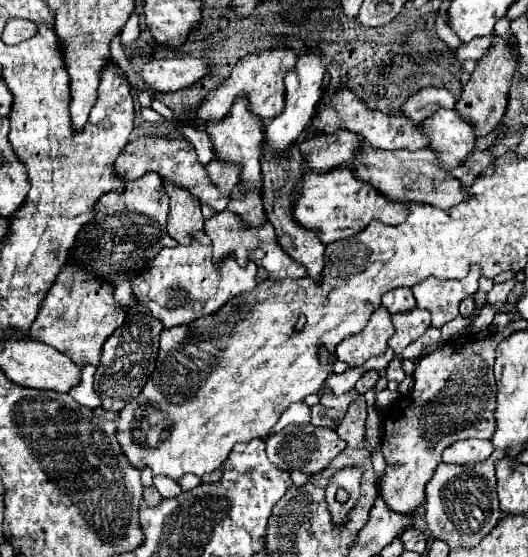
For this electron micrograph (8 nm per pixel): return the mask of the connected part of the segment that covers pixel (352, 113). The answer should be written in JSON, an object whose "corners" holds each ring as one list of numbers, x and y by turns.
{"corners":[[343,87,339,89,329,101,325,101,325,107,319,109,313,117,313,121,305,127,307,133,313,135,323,135,323,133,335,133,339,129,347,129,353,131,357,135,361,135,363,139,367,139,373,147,377,149,425,149,429,145,429,141,417,131,417,125,413,121,409,121,407,117,395,117,395,115,385,115,381,111,369,109,365,105,365,101,361,101,361,97,357,97,351,89]]}

